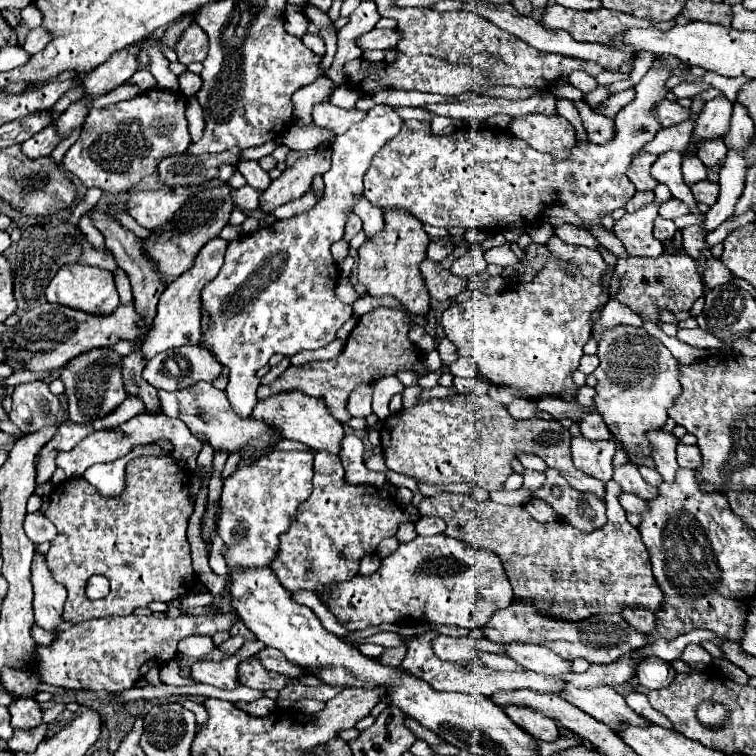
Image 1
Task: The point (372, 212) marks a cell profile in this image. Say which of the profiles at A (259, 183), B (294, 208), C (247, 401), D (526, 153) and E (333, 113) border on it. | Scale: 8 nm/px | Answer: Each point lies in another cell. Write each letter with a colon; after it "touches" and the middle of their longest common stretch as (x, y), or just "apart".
A: apart
B: apart
C: touches (354, 202)
D: touches (372, 202)
E: apart

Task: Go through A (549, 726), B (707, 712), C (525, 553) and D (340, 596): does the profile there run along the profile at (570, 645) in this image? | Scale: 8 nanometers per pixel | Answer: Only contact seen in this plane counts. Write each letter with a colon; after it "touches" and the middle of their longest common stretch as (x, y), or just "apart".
A: apart
B: apart
C: touches (562, 618)
D: touches (495, 613)

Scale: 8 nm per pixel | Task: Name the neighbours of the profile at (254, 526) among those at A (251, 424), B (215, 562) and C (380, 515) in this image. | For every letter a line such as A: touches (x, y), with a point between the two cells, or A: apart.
A: touches (260, 458)
B: touches (218, 523)
C: touches (296, 510)

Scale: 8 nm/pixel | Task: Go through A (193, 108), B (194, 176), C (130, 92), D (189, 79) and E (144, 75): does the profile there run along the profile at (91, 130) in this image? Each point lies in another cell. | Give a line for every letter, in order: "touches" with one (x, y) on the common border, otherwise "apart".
A: touches (187, 120)
B: touches (167, 157)
C: touches (116, 102)
D: touches (182, 94)
E: touches (149, 89)

